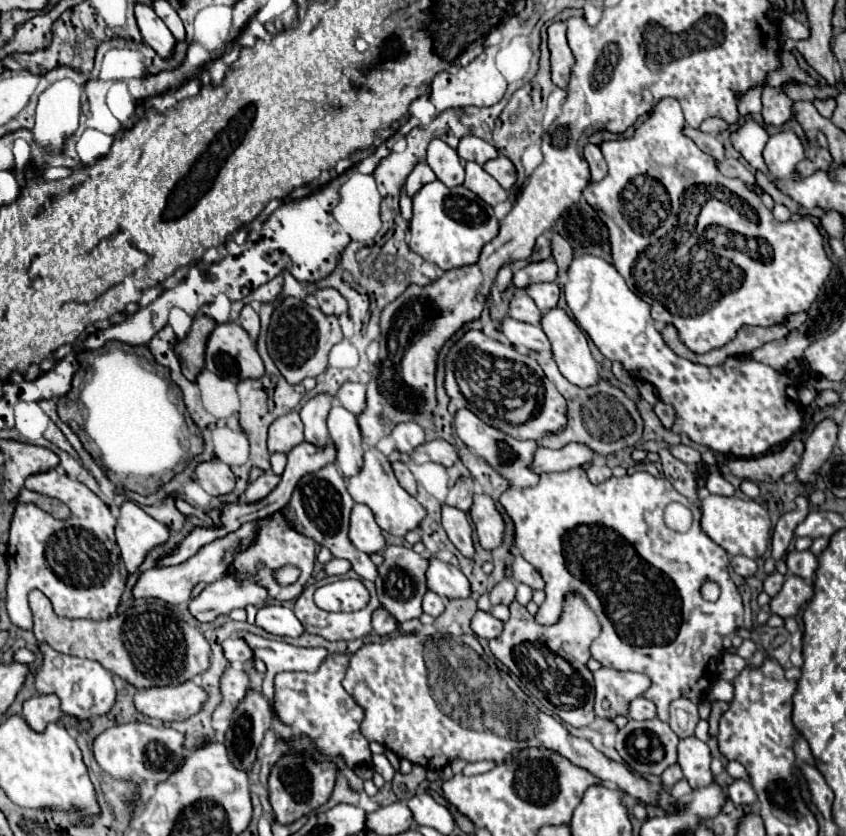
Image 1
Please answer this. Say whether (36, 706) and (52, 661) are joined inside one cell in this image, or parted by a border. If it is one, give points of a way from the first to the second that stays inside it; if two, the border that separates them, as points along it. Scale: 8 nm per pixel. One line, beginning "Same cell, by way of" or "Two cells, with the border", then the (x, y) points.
Two cells, with the border (38, 695), (55, 694), (60, 699), (61, 711), (64, 714)

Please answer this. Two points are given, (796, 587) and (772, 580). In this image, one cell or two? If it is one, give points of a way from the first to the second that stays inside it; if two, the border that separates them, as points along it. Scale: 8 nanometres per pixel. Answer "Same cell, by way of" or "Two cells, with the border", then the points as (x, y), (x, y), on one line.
Two cells, with the border (772, 598), (776, 597), (779, 594), (779, 591), (781, 591), (781, 589), (783, 588), (786, 576)

